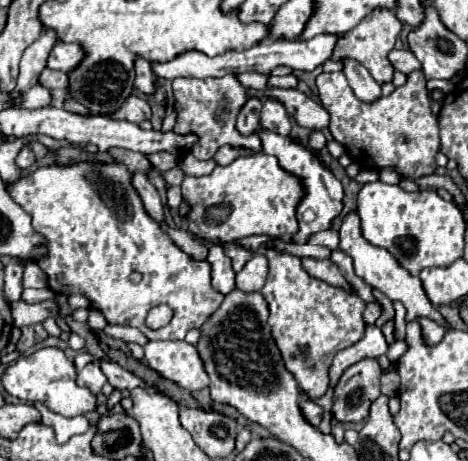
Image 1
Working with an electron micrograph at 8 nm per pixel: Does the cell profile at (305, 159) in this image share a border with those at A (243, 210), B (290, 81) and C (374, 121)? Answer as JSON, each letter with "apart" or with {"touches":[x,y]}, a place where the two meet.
{"A":{"touches":[301,182]},"B":"apart","C":"apart"}

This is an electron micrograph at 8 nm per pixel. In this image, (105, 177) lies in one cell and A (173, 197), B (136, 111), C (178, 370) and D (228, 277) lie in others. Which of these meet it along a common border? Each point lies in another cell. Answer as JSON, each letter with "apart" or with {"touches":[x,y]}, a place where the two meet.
{"A":"apart","B":"apart","C":{"touches":[166,339]},"D":{"touches":[210,278]}}

